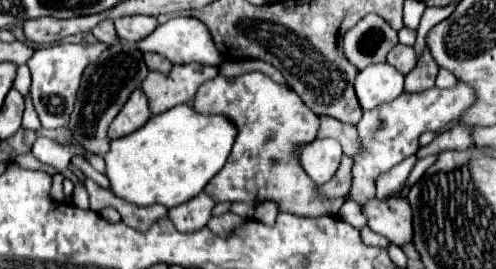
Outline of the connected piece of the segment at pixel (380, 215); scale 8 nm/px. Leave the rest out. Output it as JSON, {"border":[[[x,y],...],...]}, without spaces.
{"border":[[[396,197],[388,201],[370,199],[362,207],[368,217],[368,227],[386,237],[394,245],[412,243],[412,211],[406,197]]]}

